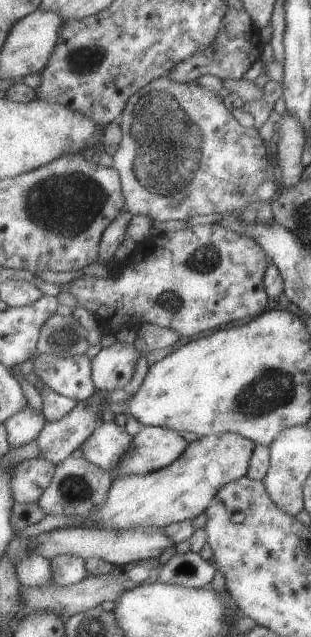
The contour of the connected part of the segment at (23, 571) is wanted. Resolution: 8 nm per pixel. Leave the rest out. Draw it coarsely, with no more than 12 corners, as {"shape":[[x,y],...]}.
{"shape":[[31,553],[16,562],[23,586],[53,583],[52,564]]}

